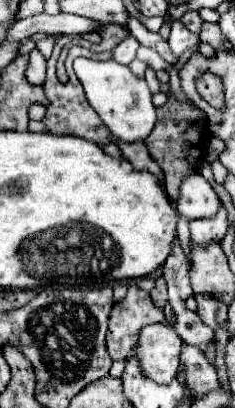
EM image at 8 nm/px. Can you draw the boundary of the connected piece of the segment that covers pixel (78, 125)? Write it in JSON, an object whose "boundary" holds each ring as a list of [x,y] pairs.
{"boundary":[[[61,35],[61,37],[57,39],[57,43],[55,43],[55,49],[53,49],[51,59],[47,61],[47,77],[45,77],[43,89],[45,89],[45,95],[47,95],[47,99],[51,101],[51,105],[47,107],[47,115],[45,115],[43,123],[45,123],[47,129],[49,129],[51,133],[55,133],[55,135],[71,133],[71,135],[83,137],[83,139],[93,141],[93,143],[109,143],[109,141],[111,141],[111,139],[109,139],[111,133],[107,131],[107,127],[101,123],[99,115],[93,111],[93,107],[91,107],[89,101],[85,99],[85,91],[83,91],[83,87],[79,85],[77,75],[69,75],[69,83],[65,83],[65,85],[59,83],[57,77],[55,77],[55,63],[57,63],[57,57],[59,57],[63,45],[65,45],[67,41],[71,41],[71,39],[73,39],[73,35]]]}

